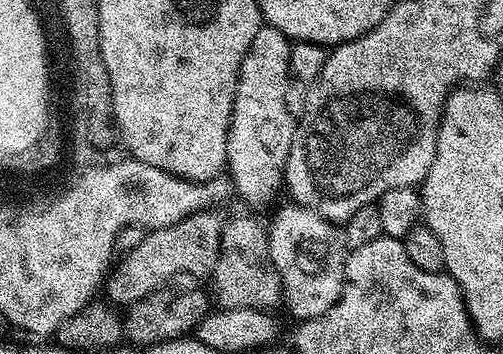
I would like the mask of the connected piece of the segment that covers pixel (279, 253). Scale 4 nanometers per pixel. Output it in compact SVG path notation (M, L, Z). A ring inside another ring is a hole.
M287 202L284 208L274 209L275 217L267 228L267 241L269 242L269 254L277 274L281 278L283 287L283 300L287 304L287 312L291 316L296 316L296 321L312 320L329 306L337 302L337 298L343 292L343 262L345 259L345 245L340 229L331 221L321 218L311 208L304 208L303 205L294 202Z

